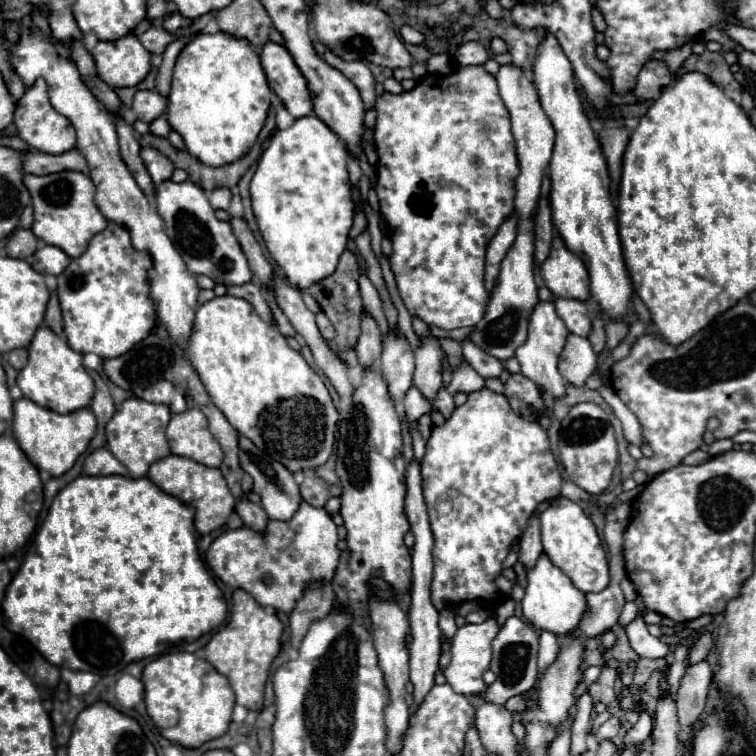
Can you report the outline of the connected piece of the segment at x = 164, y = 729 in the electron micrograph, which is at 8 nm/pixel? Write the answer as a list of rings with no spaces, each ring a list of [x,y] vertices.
[[[191,652],[163,654],[145,666],[143,686],[147,714],[167,740],[187,748],[199,748],[203,742],[227,732],[235,694],[227,678],[223,678],[223,674],[219,674],[207,660]]]

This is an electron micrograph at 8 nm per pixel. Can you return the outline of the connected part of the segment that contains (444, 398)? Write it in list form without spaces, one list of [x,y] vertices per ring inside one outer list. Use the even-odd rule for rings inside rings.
[[[441,388],[441,390],[439,390],[439,394],[435,394],[433,404],[435,404],[435,408],[437,408],[437,410],[441,410],[441,412],[443,412],[443,416],[445,416],[445,418],[449,418],[449,416],[451,416],[451,412],[455,410],[453,396],[447,392],[447,388]]]

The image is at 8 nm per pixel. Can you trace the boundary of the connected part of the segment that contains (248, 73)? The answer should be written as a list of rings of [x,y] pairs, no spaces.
[[[199,32],[183,46],[173,70],[167,120],[199,162],[225,166],[247,154],[265,124],[269,106],[271,88],[251,42],[223,32]]]

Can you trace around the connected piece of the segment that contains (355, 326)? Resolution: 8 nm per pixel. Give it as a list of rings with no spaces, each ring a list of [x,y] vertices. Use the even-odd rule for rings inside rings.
[[[345,250],[345,252],[341,254],[341,258],[339,258],[337,270],[335,270],[329,278],[325,278],[325,280],[321,280],[321,282],[317,282],[317,284],[313,284],[313,286],[309,288],[309,292],[313,294],[313,298],[319,302],[321,310],[323,310],[323,312],[329,316],[329,320],[333,322],[333,326],[335,326],[335,330],[337,330],[335,342],[337,342],[337,346],[339,346],[341,352],[345,352],[347,348],[355,348],[357,338],[359,338],[359,322],[361,322],[363,302],[361,302],[361,294],[359,294],[359,284],[357,284],[357,280],[359,280],[357,260],[355,260],[353,252]]]

